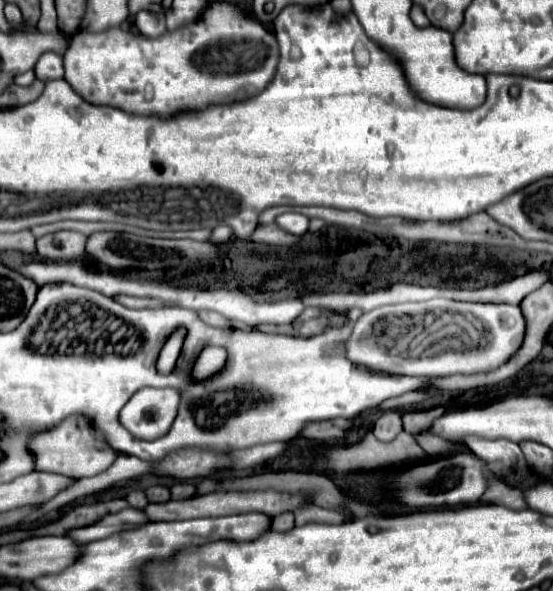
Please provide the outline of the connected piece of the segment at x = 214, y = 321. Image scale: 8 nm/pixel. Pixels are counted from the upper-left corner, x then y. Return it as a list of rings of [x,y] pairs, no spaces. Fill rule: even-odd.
[[[202,310],[202,312],[198,312],[198,316],[200,316],[202,322],[212,324],[212,326],[216,326],[216,328],[230,328],[230,320],[226,320],[226,318],[224,318],[222,314],[218,314],[218,312]]]

